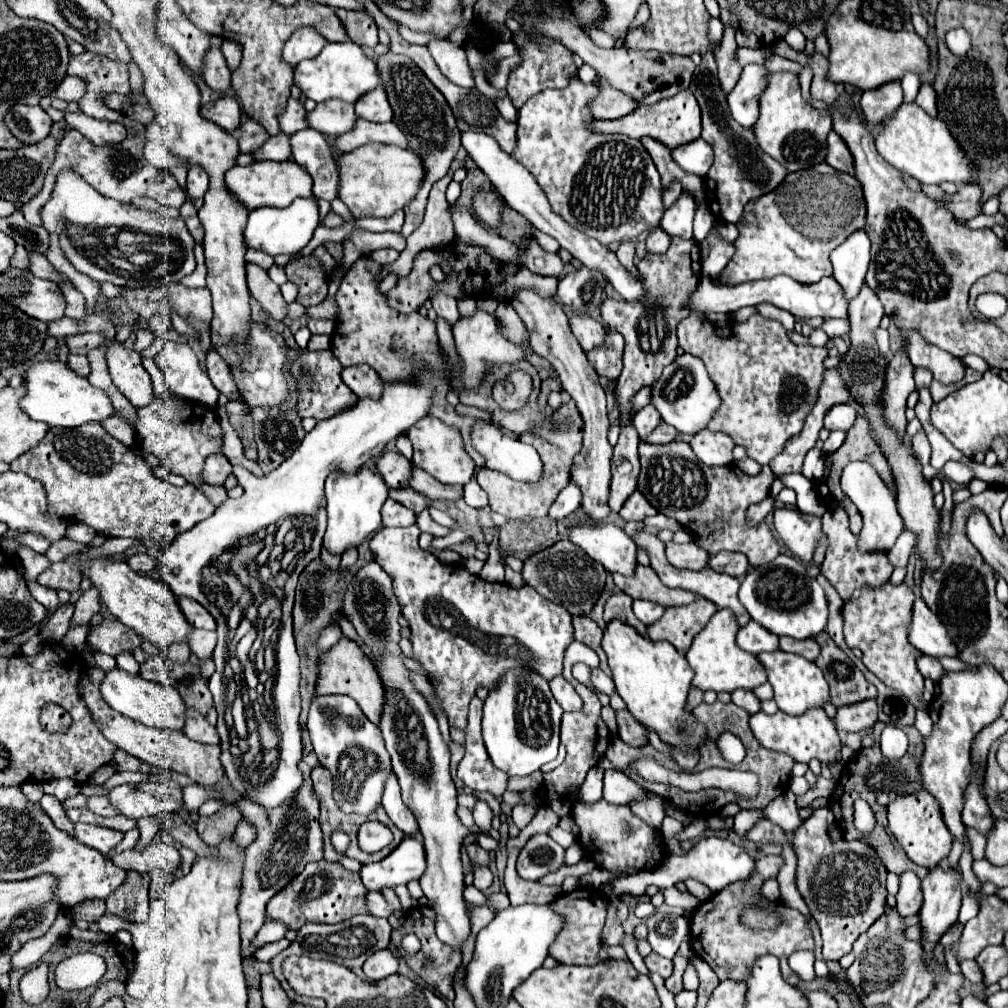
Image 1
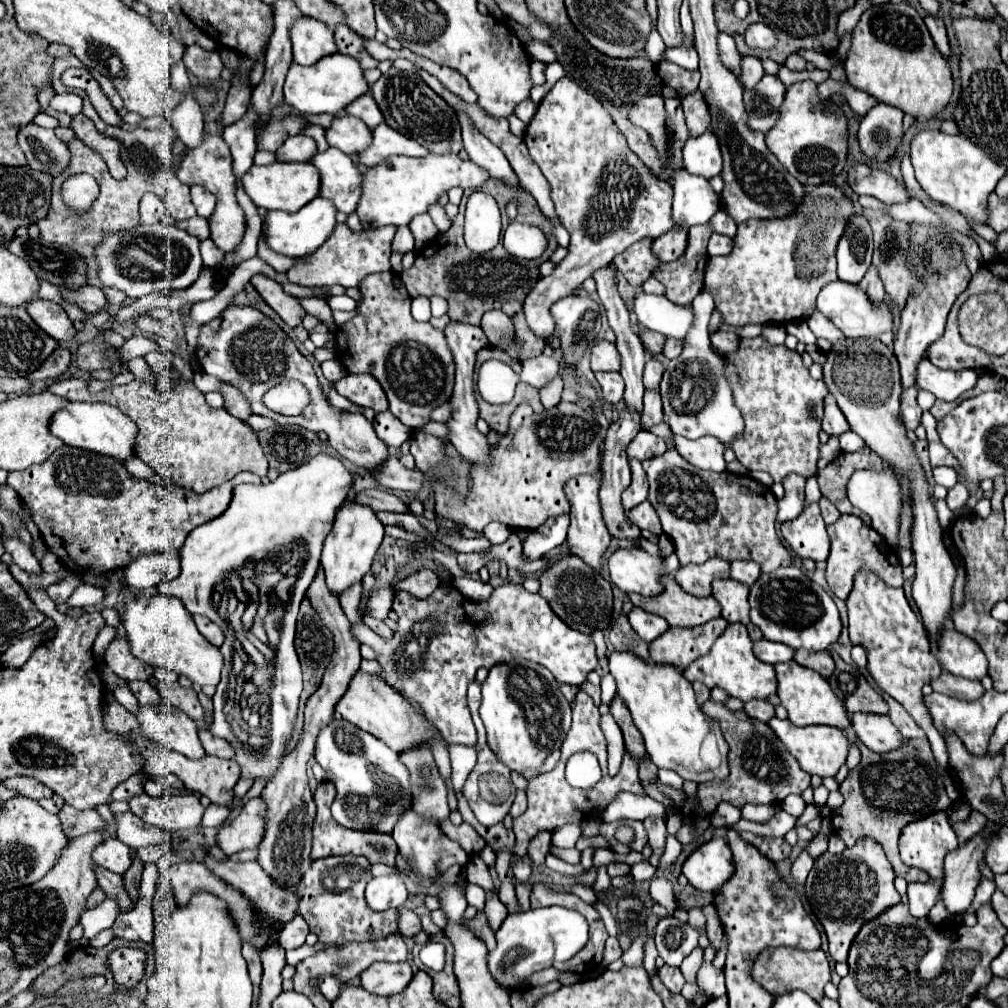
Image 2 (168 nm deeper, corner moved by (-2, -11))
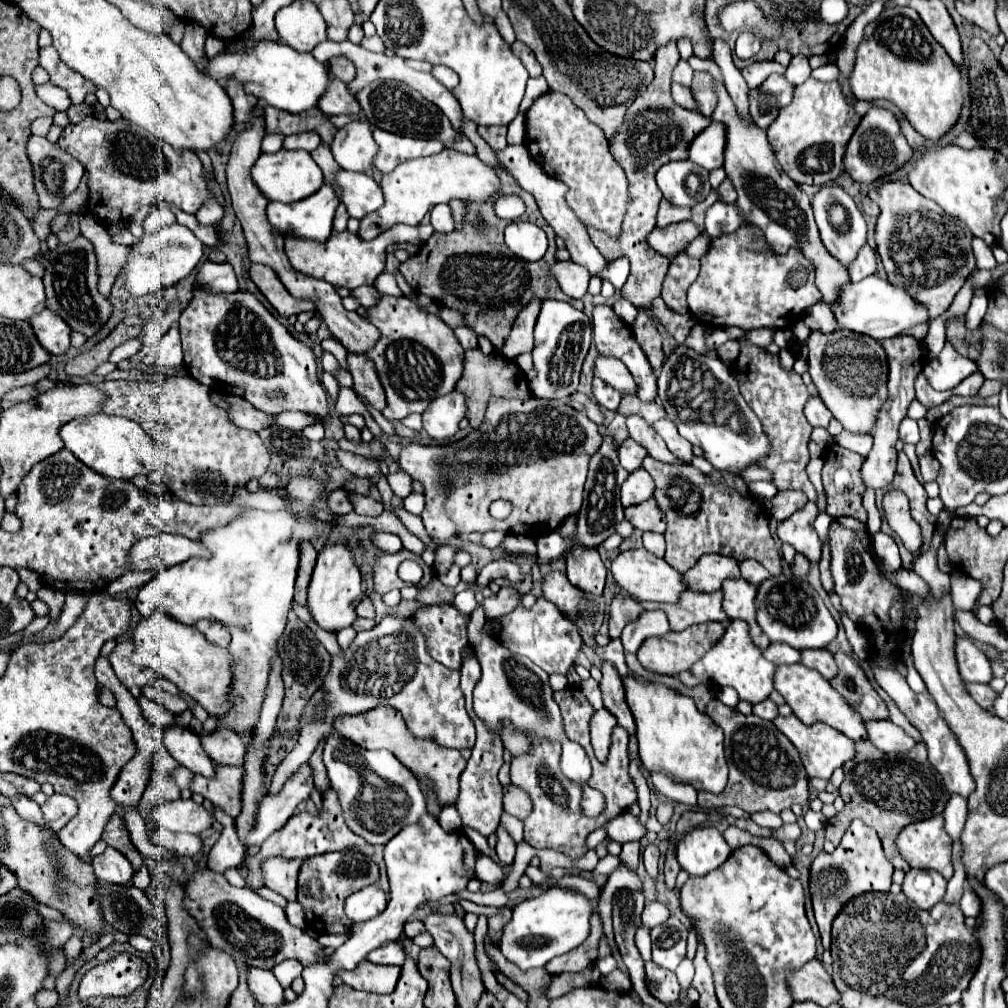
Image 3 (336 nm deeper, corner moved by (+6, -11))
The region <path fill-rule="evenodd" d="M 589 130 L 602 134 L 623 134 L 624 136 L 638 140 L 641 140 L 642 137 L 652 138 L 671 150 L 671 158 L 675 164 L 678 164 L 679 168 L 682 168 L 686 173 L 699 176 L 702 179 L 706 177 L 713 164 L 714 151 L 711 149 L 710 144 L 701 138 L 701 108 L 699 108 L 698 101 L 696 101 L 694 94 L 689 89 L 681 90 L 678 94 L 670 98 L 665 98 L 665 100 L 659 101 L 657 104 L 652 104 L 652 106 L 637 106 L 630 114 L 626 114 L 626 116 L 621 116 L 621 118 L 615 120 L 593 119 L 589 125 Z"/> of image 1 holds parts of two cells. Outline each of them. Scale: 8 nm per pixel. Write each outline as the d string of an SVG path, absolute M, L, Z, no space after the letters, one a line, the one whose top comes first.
M685 89L652 106L637 106L630 114L615 120L593 119L589 130L602 134L623 134L638 140L642 137L649 137L664 144L666 148L674 150L674 148L701 138L701 108L692 91Z
M697 138L694 142L671 150L671 158L684 172L704 179L713 164L714 151L710 144Z

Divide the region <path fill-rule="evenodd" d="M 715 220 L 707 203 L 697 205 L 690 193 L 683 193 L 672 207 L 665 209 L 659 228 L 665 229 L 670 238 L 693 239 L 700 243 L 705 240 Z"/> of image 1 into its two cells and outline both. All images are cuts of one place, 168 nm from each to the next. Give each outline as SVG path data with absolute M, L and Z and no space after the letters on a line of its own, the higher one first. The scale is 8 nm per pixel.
M683 193L672 207L665 209L659 228L665 229L670 238L693 239L693 219L697 210L697 201L690 193Z
M703 202L697 205L697 210L693 219L693 240L696 243L705 240L715 220L717 219L714 214L712 214L710 208L708 208L707 203Z

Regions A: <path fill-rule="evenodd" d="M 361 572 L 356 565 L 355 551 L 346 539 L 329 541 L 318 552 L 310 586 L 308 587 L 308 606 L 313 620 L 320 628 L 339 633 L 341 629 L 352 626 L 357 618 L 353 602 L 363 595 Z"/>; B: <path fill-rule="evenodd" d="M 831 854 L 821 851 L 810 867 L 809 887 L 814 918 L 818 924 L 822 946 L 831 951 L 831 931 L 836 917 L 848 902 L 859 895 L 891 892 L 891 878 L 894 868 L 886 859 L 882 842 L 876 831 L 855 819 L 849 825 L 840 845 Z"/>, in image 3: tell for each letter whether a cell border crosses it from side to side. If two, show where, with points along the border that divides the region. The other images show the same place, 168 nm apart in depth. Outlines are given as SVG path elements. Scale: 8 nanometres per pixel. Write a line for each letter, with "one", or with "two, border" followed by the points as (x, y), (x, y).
A: one
B: one

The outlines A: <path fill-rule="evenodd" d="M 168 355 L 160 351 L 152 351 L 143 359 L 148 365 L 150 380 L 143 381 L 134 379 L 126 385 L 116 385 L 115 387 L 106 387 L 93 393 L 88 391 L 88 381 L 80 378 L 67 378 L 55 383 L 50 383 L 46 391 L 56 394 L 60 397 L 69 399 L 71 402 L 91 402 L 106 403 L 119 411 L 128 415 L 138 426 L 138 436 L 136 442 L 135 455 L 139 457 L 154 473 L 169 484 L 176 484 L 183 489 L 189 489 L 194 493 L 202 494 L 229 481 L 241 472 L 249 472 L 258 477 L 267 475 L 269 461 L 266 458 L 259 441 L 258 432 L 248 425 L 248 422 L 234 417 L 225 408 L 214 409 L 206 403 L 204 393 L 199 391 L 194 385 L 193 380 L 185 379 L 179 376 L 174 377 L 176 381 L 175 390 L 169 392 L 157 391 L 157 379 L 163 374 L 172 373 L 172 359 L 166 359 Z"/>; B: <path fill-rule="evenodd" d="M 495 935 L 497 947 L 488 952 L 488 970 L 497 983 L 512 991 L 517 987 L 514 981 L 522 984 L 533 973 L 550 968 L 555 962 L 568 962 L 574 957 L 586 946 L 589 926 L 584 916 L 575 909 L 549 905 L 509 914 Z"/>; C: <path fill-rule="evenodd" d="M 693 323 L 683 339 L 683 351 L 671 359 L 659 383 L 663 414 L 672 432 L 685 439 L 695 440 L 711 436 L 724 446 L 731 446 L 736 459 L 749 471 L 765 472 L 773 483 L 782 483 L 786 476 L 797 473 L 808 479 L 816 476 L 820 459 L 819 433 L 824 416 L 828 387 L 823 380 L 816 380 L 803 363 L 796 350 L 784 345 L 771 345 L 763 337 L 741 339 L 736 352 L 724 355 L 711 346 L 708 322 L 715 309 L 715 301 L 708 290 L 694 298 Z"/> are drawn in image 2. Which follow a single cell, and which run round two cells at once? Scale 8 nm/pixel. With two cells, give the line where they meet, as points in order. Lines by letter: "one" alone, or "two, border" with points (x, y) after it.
A: one
B: one
C: two, border (715, 350), (744, 421), (742, 434), (731, 445)

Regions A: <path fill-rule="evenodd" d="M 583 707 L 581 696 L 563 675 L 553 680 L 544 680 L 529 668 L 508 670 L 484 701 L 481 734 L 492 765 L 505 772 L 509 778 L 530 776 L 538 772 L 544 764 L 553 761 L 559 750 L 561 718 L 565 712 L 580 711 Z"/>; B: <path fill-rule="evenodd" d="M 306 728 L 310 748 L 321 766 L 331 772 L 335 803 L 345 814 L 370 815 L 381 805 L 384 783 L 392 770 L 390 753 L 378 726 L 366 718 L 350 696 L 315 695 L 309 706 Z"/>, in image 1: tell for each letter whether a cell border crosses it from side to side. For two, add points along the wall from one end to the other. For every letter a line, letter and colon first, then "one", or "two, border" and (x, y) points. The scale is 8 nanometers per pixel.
A: two, border (549, 681), (549, 690), (563, 712)
B: one

